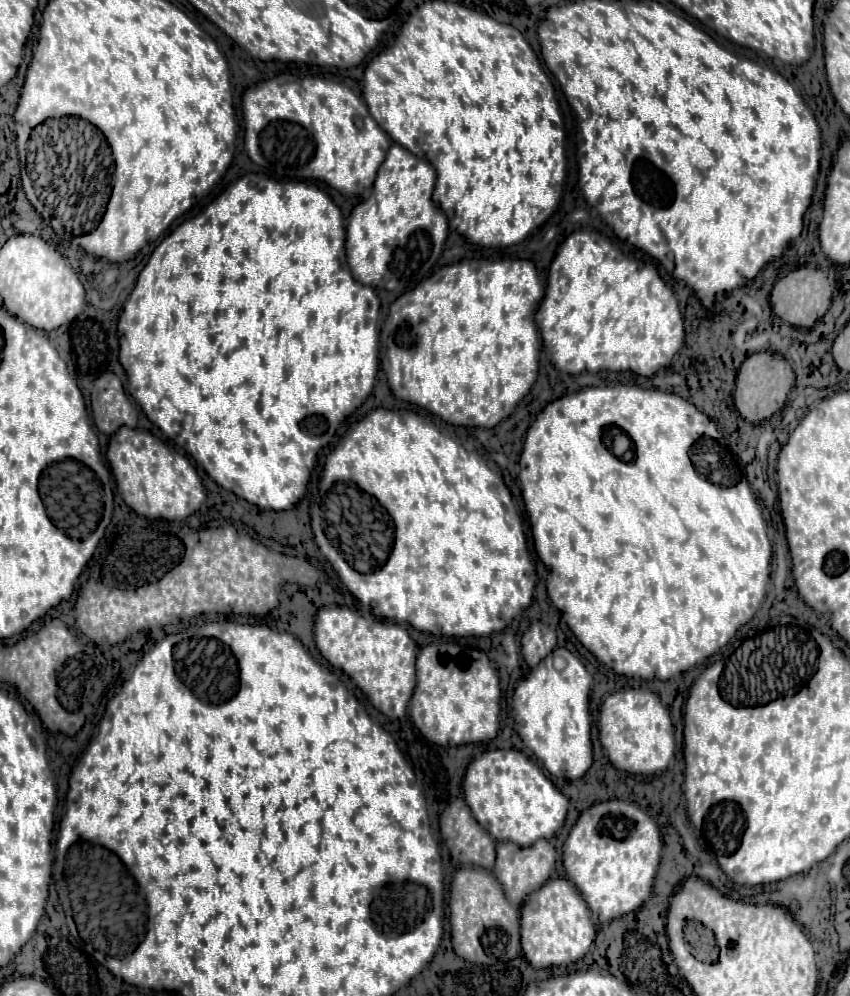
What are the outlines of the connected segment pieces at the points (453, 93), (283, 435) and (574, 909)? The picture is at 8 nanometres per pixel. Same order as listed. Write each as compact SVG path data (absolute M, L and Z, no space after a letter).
M427 1L423 3L401 27L395 36L392 46L388 46L377 53L371 63L365 69L365 89L363 99L369 107L371 117L379 123L379 127L403 149L411 151L419 159L429 161L437 171L437 185L433 191L433 201L437 207L447 215L449 227L457 233L461 233L469 243L481 245L481 247L511 247L521 241L525 241L535 229L539 229L559 207L563 181L565 181L565 131L563 131L563 119L557 107L555 89L547 73L541 69L541 63L537 55L533 53L531 45L523 39L523 35L511 27L497 23L495 19L481 15L477 11L471 11L467 7L461 7L457 3L447 1Z
M249 173L245 177L241 177L237 183L233 183L231 187L227 187L201 215L185 221L183 225L179 225L171 235L167 235L161 245L153 251L149 263L145 265L145 269L141 271L139 279L137 279L137 285L135 289L131 291L129 295L129 303L125 303L123 307L123 313L119 317L119 361L123 365L127 376L126 388L127 392L139 405L141 409L145 411L147 419L151 423L155 423L169 439L173 439L181 449L185 449L207 473L209 477L219 483L223 489L227 491L233 491L237 497L261 507L261 509L269 509L269 511L287 511L291 507L295 507L307 493L307 485L309 485L309 477L311 477L311 471L315 467L315 461L317 461L317 455L323 447L327 447L333 439L335 439L335 433L337 429L341 427L341 423L369 397L369 393L373 391L373 385L375 385L375 377L377 377L377 369L379 369L379 349L377 349L377 318L380 310L380 300L375 291L371 287L365 287L361 285L359 281L355 281L355 277L351 275L351 269L347 265L347 255L345 255L345 227L343 227L343 217L341 217L341 211L339 207L329 199L329 195L325 191L321 191L317 185L313 183L277 183L273 179L265 179L265 177L259 177L255 173Z
M549 879L541 889L533 891L521 907L521 949L535 969L577 963L589 953L595 935L597 929L585 901L567 879Z

